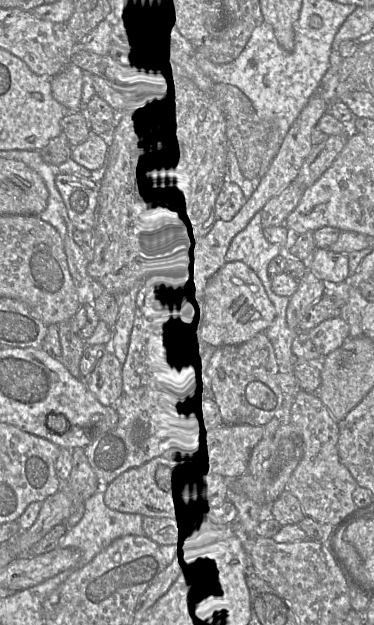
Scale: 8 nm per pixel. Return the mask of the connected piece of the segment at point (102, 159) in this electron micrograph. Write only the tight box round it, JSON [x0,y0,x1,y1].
[71,132,109,171]

